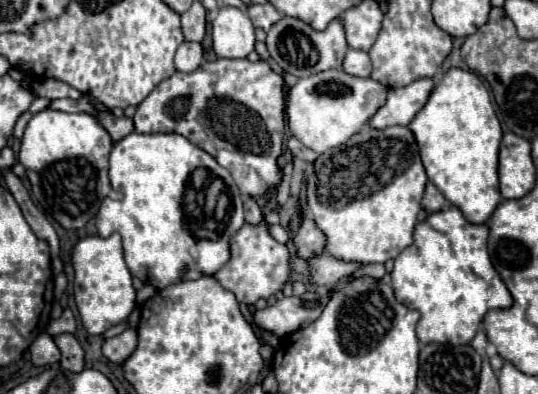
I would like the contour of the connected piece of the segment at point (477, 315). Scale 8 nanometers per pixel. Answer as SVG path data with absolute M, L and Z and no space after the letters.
M456 206L434 212L426 220L416 224L414 242L404 252L400 252L400 256L394 260L394 270L390 276L392 276L392 288L396 300L420 312L416 336L422 344L430 344L430 342L454 344L454 346L468 344L488 310L512 306L512 296L490 262L486 242L488 242L488 226L468 222L460 212L460 208Z

